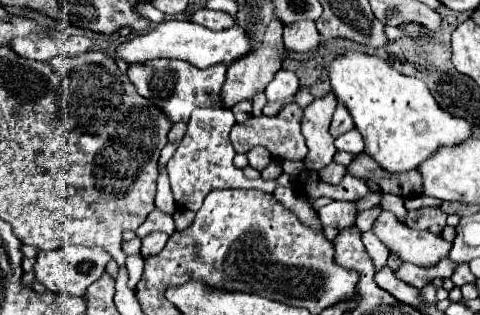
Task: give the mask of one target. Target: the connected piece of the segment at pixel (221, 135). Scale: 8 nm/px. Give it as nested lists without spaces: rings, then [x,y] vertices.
[[[226,107],[192,111],[186,135],[166,165],[172,193],[174,193],[174,201],[180,209],[198,211],[202,207],[204,197],[212,189],[234,189],[236,187],[236,189],[257,189],[266,193],[273,193],[279,186],[296,188],[296,180],[297,186],[299,186],[298,177],[284,172],[277,179],[271,181],[266,181],[262,177],[256,180],[246,179],[242,169],[236,169],[232,163],[236,153],[234,153],[234,147],[228,139],[228,133],[234,127],[234,123],[236,123],[234,113]]]

